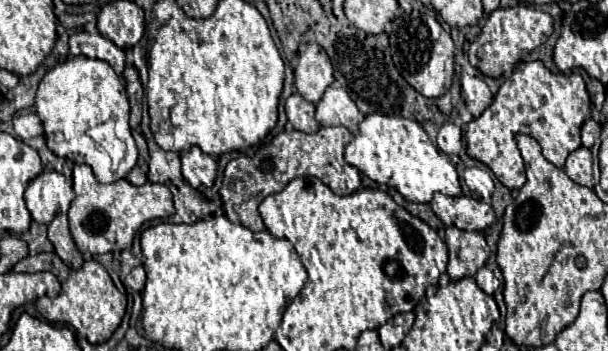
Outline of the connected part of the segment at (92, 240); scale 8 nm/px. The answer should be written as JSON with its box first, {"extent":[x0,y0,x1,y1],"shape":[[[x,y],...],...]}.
{"extent":[70,164,174,256],"shape":[[[88,164],[74,166],[74,192],[76,198],[70,204],[70,232],[84,256],[96,256],[116,250],[130,250],[132,238],[144,222],[154,218],[166,218],[174,212],[172,194],[164,184],[142,184],[132,186],[128,180],[116,180],[112,184],[102,184],[96,180]]]}

